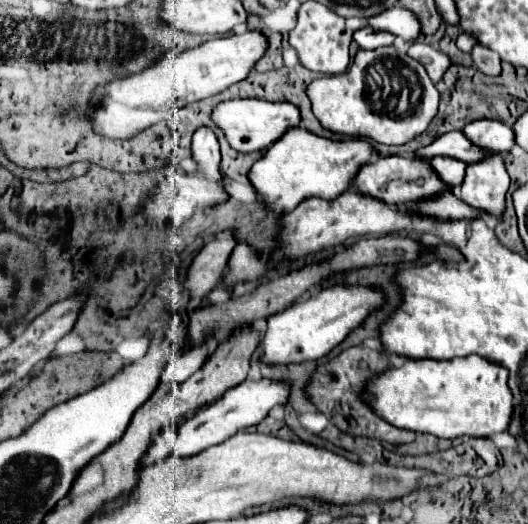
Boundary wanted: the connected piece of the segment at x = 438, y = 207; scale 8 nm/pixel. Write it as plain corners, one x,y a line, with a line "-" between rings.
450,190
448,194
440,194
440,198
432,198
432,202
418,202
418,206
412,212
436,220
464,220
484,216
482,210
472,210
472,206
456,198

